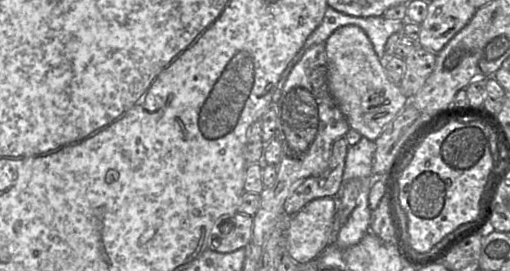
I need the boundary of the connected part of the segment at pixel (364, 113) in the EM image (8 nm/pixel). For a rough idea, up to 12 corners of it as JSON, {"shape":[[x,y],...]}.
{"shape":[[356,25],[325,41],[329,91],[375,141],[409,103]]}

